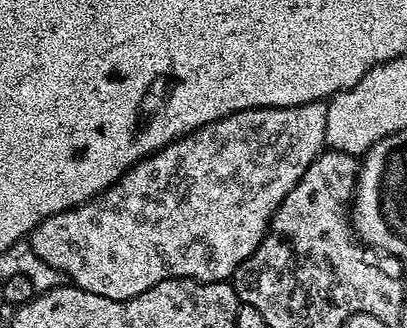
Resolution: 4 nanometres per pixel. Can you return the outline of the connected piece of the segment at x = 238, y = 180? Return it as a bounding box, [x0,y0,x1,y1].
[27,101,327,301]

